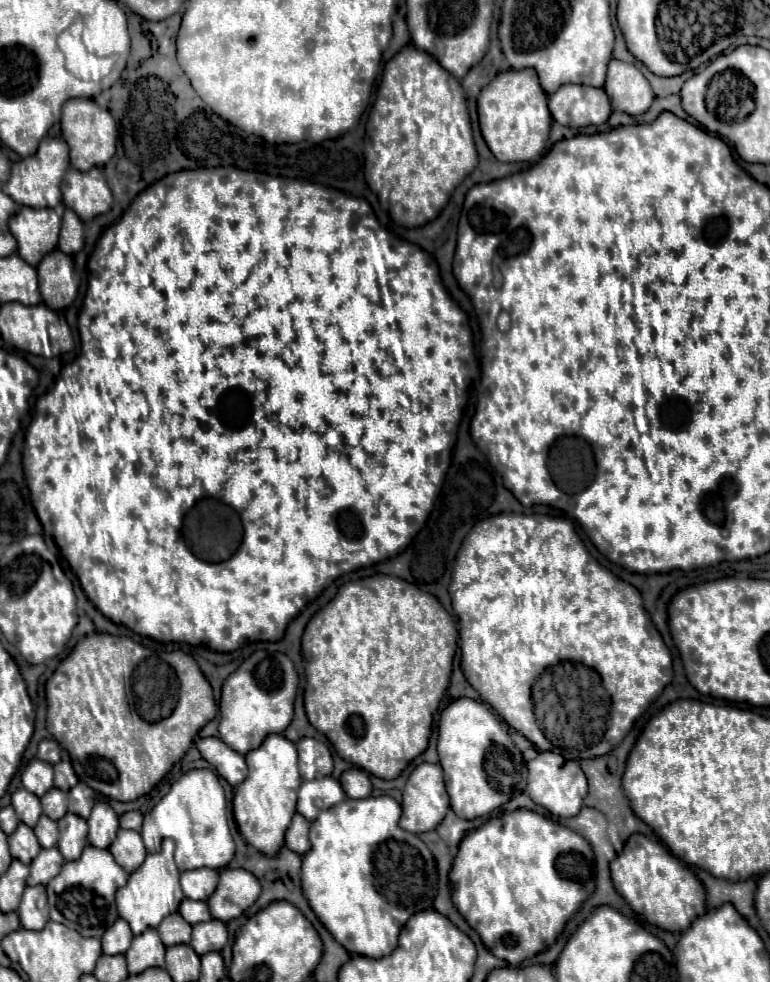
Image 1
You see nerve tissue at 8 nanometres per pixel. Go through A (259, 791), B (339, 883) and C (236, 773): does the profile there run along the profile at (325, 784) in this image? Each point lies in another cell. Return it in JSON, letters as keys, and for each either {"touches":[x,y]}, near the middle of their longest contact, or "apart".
{"A":{"touches":[296,796]},"B":{"touches":[327,808]},"C":"apart"}

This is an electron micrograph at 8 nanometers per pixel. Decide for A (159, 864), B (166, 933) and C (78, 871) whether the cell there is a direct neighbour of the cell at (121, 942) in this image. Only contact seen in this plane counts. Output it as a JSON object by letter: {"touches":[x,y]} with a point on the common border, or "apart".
{"A":{"touches":[128,924]},"B":"apart","C":{"touches":[108,927]}}

